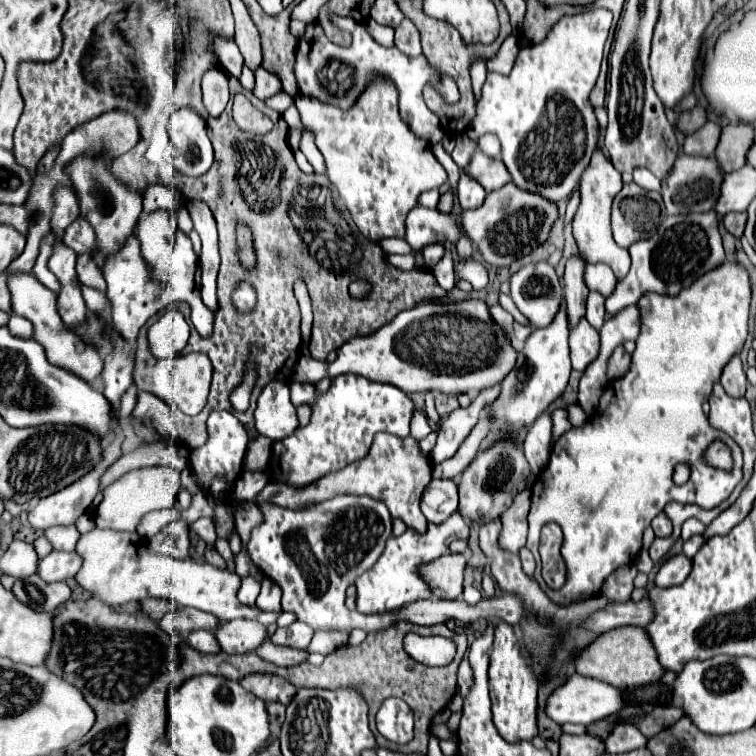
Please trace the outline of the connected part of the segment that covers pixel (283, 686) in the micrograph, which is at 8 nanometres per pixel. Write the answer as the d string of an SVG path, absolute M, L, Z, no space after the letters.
M256 673L256 675L246 675L244 679L240 679L240 683L244 689L252 691L256 697L264 701L280 701L284 705L288 705L296 693L296 687L280 679L280 675Z

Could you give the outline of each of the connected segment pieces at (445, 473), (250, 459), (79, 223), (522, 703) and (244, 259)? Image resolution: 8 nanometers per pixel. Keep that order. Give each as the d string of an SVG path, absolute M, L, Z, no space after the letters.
M484 411L482 417L480 417L480 421L472 427L472 431L466 437L466 441L456 451L456 455L450 457L450 459L446 459L446 461L442 461L442 463L438 463L438 465L434 465L434 475L432 477L434 479L456 479L470 465L470 461L474 459L474 455L480 449L482 439L488 435L488 431L492 429L494 423L496 421L492 421L492 415L488 415Z
M258 435L250 445L248 445L248 453L244 459L244 469L258 469L264 471L270 459L270 451L272 451L272 439Z
M78 217L66 231L64 231L64 243L74 249L76 253L94 253L96 251L96 235L90 223L82 217Z
M498 621L496 633L494 633L494 645L490 651L490 699L492 699L492 713L494 723L500 731L500 735L514 743L520 739L532 741L532 737L538 735L536 727L536 693L538 693L538 679L528 665L526 657L520 651L518 639L514 635L514 627L506 621Z
M240 223L236 227L236 243L238 243L238 259L242 263L242 267L246 269L252 269L254 267L254 237L252 237L252 231L246 223Z

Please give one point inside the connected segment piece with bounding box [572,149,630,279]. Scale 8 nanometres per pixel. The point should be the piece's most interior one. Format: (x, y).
(600, 182)

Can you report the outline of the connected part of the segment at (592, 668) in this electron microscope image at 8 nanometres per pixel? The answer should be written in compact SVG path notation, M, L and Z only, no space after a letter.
M616 627L612 631L598 635L592 643L582 647L574 655L574 665L576 665L576 673L584 677L600 679L618 689L648 685L658 681L664 675L664 669L658 663L656 651L642 627Z

